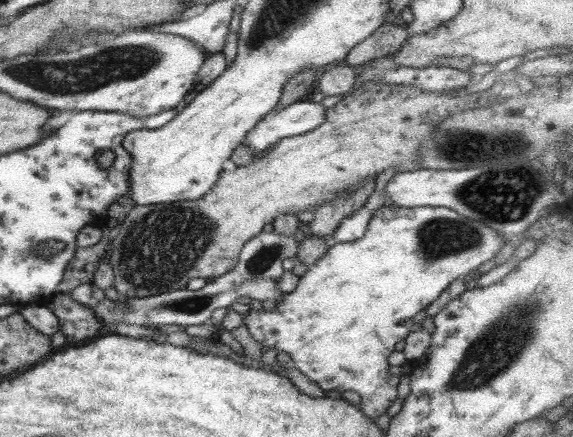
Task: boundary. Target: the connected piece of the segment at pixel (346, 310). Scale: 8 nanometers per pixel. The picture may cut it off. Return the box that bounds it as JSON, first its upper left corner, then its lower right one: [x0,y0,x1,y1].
[242,205,504,420]

